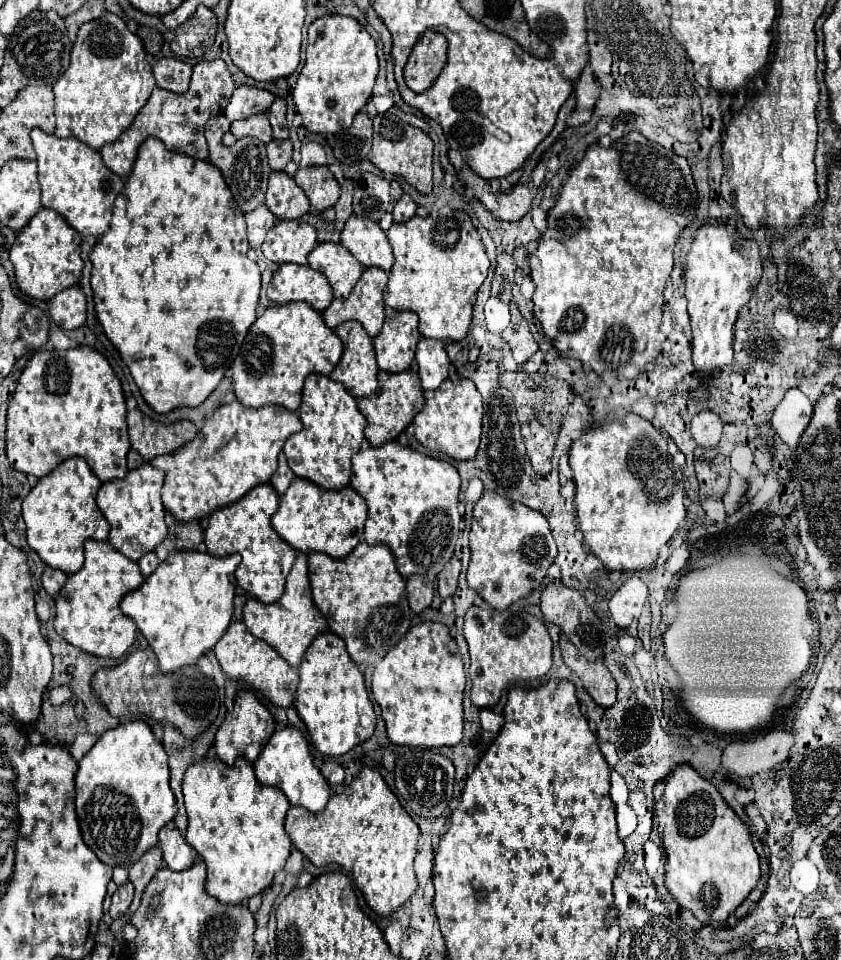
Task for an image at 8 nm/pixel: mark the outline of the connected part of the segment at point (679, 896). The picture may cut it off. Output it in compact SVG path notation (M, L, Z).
M678 765L666 779L662 799L656 801L658 831L666 851L666 889L680 907L690 909L698 921L726 921L728 915L748 897L760 879L760 859L754 851L748 825L740 821L734 809L722 799L720 791L702 779L690 765Z

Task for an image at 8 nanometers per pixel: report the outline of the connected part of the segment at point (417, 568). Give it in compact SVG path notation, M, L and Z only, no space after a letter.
M392 441L354 455L350 487L368 505L364 541L370 545L386 543L402 577L436 577L452 559L460 535L460 475L448 461L422 455Z

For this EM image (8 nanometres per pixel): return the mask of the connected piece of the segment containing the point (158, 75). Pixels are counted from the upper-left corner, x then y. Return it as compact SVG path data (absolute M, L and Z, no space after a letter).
M160 59L154 67L154 79L160 89L172 91L172 93L186 93L190 85L190 75L192 75L192 65L184 63L180 59Z

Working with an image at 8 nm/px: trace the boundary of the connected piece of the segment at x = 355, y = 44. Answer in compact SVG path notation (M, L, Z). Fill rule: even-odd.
M324 15L308 27L306 63L292 93L296 113L302 115L310 133L328 135L352 125L352 119L372 97L378 75L376 43L368 31L352 17Z

